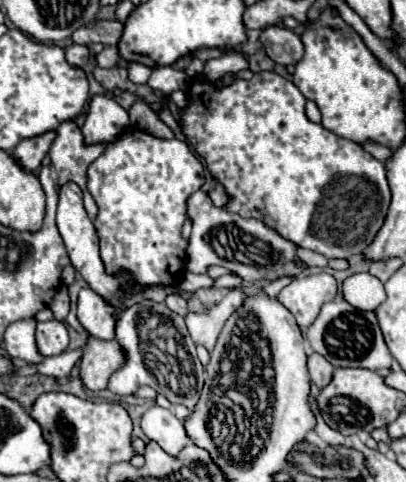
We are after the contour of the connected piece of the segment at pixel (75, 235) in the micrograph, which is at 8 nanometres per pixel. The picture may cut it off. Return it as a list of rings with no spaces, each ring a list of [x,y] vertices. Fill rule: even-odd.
[[[66,182],[64,186],[60,186],[56,224],[58,224],[60,236],[62,236],[62,240],[66,244],[66,250],[68,250],[68,256],[70,256],[72,266],[84,276],[84,280],[90,284],[90,288],[96,290],[98,294],[102,294],[112,304],[120,302],[122,298],[118,294],[118,288],[124,284],[124,280],[130,280],[130,276],[124,274],[124,272],[122,274],[116,274],[116,276],[110,276],[110,274],[104,272],[104,262],[100,260],[100,254],[98,254],[98,234],[96,234],[96,228],[94,228],[92,220],[88,218],[88,214],[84,210],[82,190],[74,182]]]

